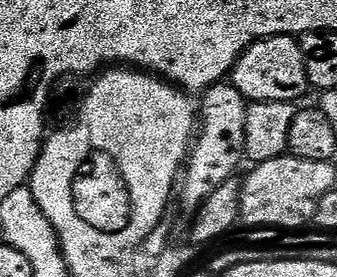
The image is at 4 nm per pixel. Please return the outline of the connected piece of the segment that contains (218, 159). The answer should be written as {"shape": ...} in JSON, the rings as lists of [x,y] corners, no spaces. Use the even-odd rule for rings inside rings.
{"shape":[[[231,82],[211,84],[202,93],[202,99],[198,104],[198,135],[190,149],[190,155],[182,169],[182,179],[178,184],[178,200],[189,214],[195,214],[210,194],[218,190],[228,179],[235,177],[240,160],[245,159],[244,143],[246,142],[246,114],[248,113],[249,101],[233,86]]]}

